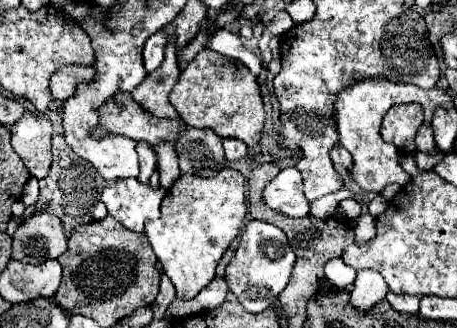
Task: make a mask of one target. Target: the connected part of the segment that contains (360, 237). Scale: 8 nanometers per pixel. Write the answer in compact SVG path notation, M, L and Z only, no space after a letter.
M363 213L359 219L355 219L355 243L363 245L369 243L375 237L375 217L371 213Z

